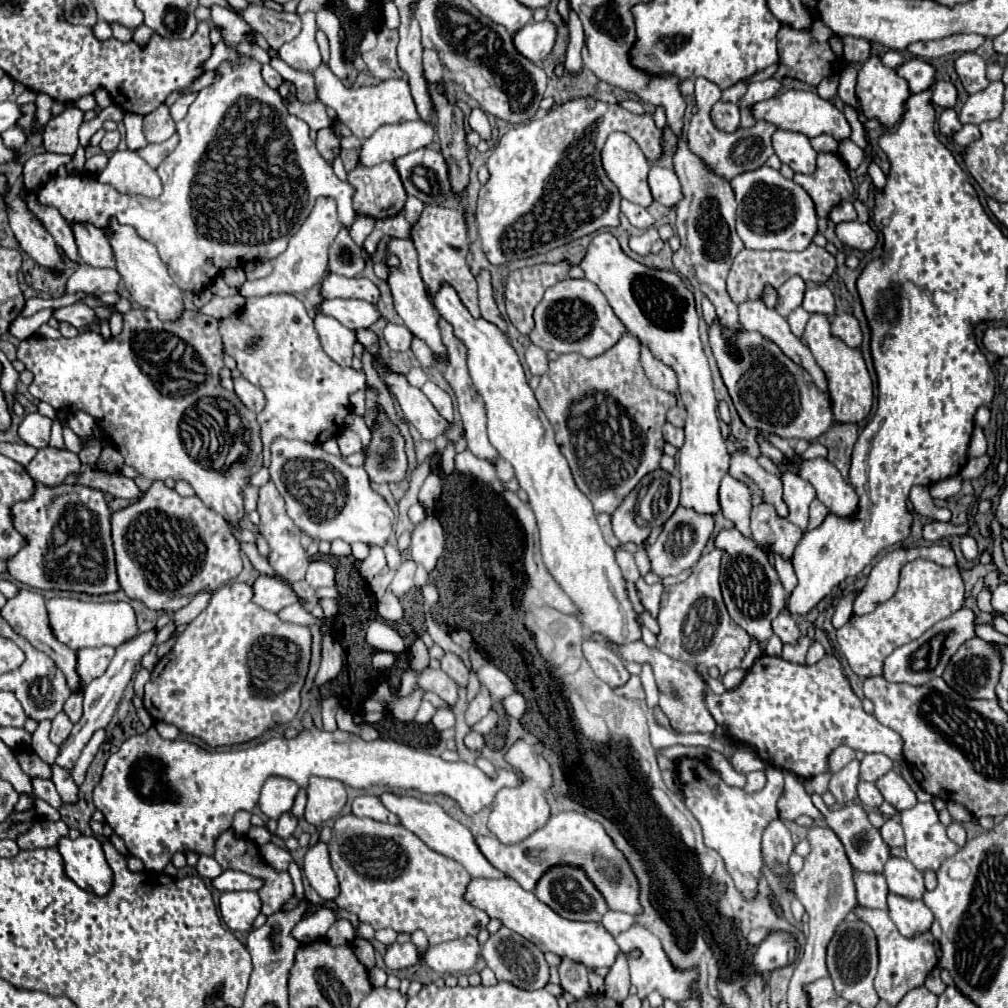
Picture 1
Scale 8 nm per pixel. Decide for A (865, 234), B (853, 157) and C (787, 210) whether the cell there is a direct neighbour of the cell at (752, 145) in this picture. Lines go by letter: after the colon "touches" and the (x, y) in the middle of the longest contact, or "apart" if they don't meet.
A: apart
B: apart
C: touches (746, 171)

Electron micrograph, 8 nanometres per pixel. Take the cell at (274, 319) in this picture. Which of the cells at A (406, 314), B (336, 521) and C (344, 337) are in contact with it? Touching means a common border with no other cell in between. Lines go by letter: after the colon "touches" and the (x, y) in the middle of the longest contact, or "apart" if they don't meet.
A: apart
B: touches (288, 439)
C: touches (323, 348)

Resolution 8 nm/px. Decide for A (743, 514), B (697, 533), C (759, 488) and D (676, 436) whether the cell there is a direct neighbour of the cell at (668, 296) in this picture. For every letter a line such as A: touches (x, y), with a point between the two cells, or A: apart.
A: touches (718, 491)
B: touches (695, 510)
C: touches (729, 463)
D: touches (684, 438)

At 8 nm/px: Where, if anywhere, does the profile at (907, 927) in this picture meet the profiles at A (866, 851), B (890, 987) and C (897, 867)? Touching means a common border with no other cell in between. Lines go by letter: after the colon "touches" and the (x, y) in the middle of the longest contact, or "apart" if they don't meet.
A: apart
B: touches (899, 930)
C: touches (904, 896)

